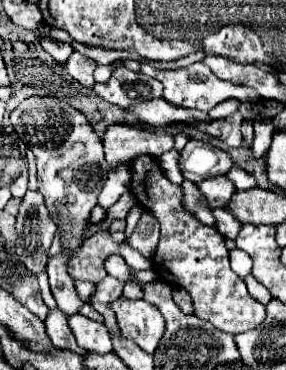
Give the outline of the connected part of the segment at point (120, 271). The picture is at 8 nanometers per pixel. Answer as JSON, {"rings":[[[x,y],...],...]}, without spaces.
{"rings":[[[109,256],[105,260],[105,268],[111,276],[115,276],[121,282],[139,282],[139,284],[147,284],[153,282],[156,272],[152,269],[133,270],[127,266],[127,262],[123,260],[123,256]]]}

